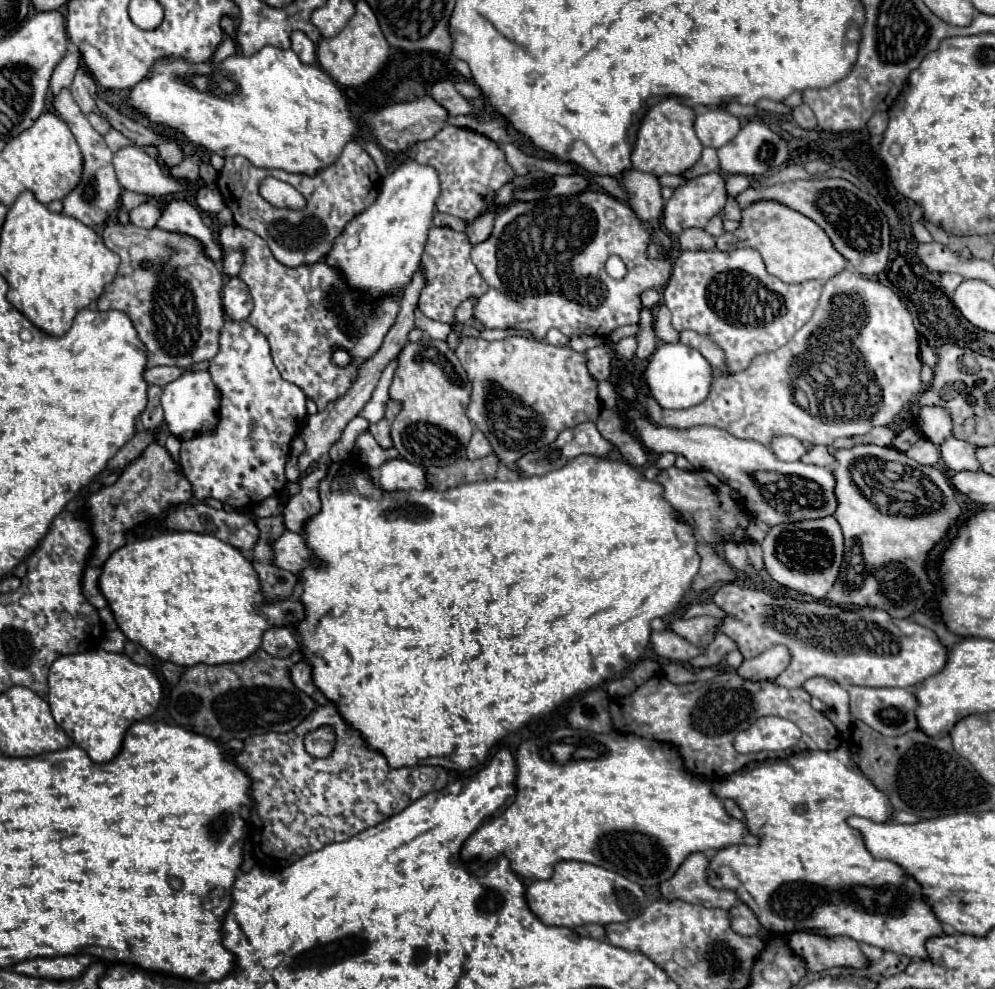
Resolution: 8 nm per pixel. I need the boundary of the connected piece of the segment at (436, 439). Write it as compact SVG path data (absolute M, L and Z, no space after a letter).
M424 335L422 341L408 343L398 355L390 397L400 403L400 413L390 427L390 437L402 459L420 467L444 467L466 457L466 445L474 431L466 417L470 381L446 341Z

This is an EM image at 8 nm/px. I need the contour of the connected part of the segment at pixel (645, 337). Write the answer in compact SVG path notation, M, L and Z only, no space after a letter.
M642 309L640 311L640 321L638 321L638 333L634 335L638 341L638 349L636 349L636 357L638 359L648 359L654 349L656 349L656 333L654 333L654 317L650 309Z

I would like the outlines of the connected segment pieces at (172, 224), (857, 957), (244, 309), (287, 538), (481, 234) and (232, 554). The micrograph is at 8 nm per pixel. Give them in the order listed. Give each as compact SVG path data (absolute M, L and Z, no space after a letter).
M172 199L172 201L164 203L162 215L156 225L166 231L178 231L178 233L198 237L198 241L202 241L202 245L206 245L206 253L210 253L210 257L214 257L214 261L222 259L222 249L216 243L212 229L208 229L202 223L198 209L192 207L188 201Z
M794 931L786 935L788 947L806 961L808 971L824 971L832 967L866 967L858 943L850 937L822 937L816 933Z
M238 277L228 279L228 283L222 289L222 307L224 307L224 315L230 321L246 321L248 319L254 303L252 303L250 291L242 279L238 279Z
M284 531L276 541L272 541L272 553L274 565L294 575L312 563L312 553L306 549L300 533Z
M492 209L492 211L484 213L482 217L478 217L474 223L468 225L468 231L466 231L466 233L468 233L472 245L478 245L478 243L482 243L482 241L486 241L486 239L490 237L494 217L496 217L496 213L494 213L494 209Z
M192 531L156 533L148 539L128 541L120 549L116 549L102 565L98 587L108 601L108 607L112 609L120 631L130 641L142 645L162 661L184 667L192 667L198 663L220 665L244 661L260 647L262 633L266 629L284 625L294 631L296 623L304 617L304 609L298 599L270 605L264 603L258 575L254 573L252 563L236 547L216 539L214 535Z

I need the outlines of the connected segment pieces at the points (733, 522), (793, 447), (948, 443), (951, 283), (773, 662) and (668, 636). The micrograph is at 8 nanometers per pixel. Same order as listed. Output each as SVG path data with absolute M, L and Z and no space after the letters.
M668 467L656 475L656 483L662 485L662 497L676 511L682 511L692 517L698 539L704 539L708 543L718 543L726 539L746 539L746 525L750 521L750 515L744 513L746 509L742 499L738 497L738 493L734 493L734 489L730 489L710 471L680 471L678 467Z
M788 435L772 437L772 441L768 443L768 447L774 451L774 455L780 461L798 461L806 453L806 447L798 439L788 437Z
M950 435L948 439L944 439L944 443L940 445L940 455L946 463L948 469L952 471L978 471L978 459L974 457L974 447L966 441L956 439L954 435Z
M944 273L942 275L942 287L944 287L944 291L954 291L962 281L964 281L964 277L958 275L958 273Z
M776 645L754 659L746 659L738 667L738 675L746 681L774 681L778 673L786 669L788 659L790 659L788 649L782 645Z
M668 629L666 631L652 631L650 645L660 657L664 657L668 661L674 661L674 663L686 663L688 659L702 653L700 647L692 645L690 641L682 639L680 635L676 635Z

